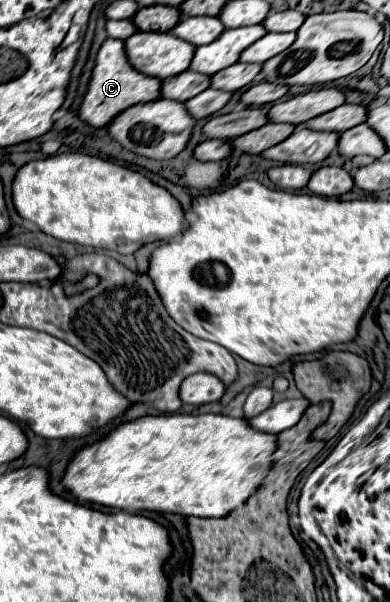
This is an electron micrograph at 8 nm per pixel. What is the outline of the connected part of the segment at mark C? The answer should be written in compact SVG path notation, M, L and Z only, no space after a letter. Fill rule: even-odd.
M105 39L105 43L99 49L97 63L93 67L93 77L89 83L89 91L85 95L85 101L81 105L81 119L87 121L91 127L107 127L117 115L121 115L125 109L139 105L139 103L149 103L157 101L161 97L161 79L149 77L145 73L139 73L133 69L125 55L125 45L119 39Z

